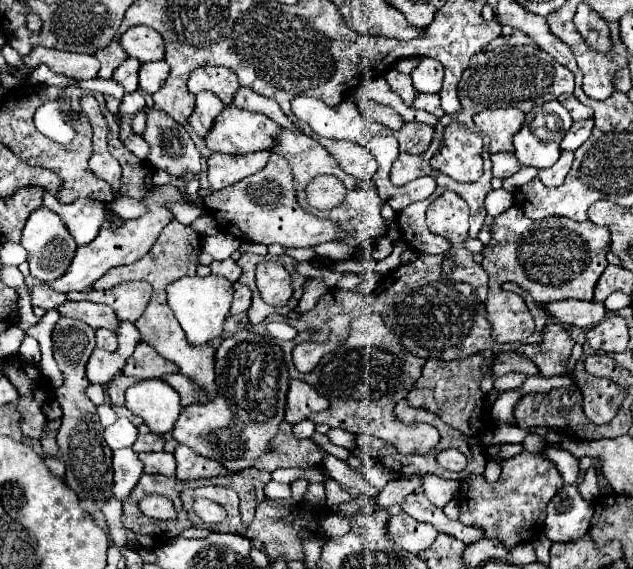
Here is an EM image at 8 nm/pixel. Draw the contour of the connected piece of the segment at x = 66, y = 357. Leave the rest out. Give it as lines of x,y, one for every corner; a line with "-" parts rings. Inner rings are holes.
62,316
52,332
54,360
64,372
64,384
56,390
58,402
62,406
62,426
58,430
58,446
62,460
66,464
66,484
86,500
112,500
112,450
102,438
104,426
98,420
94,404
84,396
84,388
90,384
84,366
96,346
94,330
74,318

